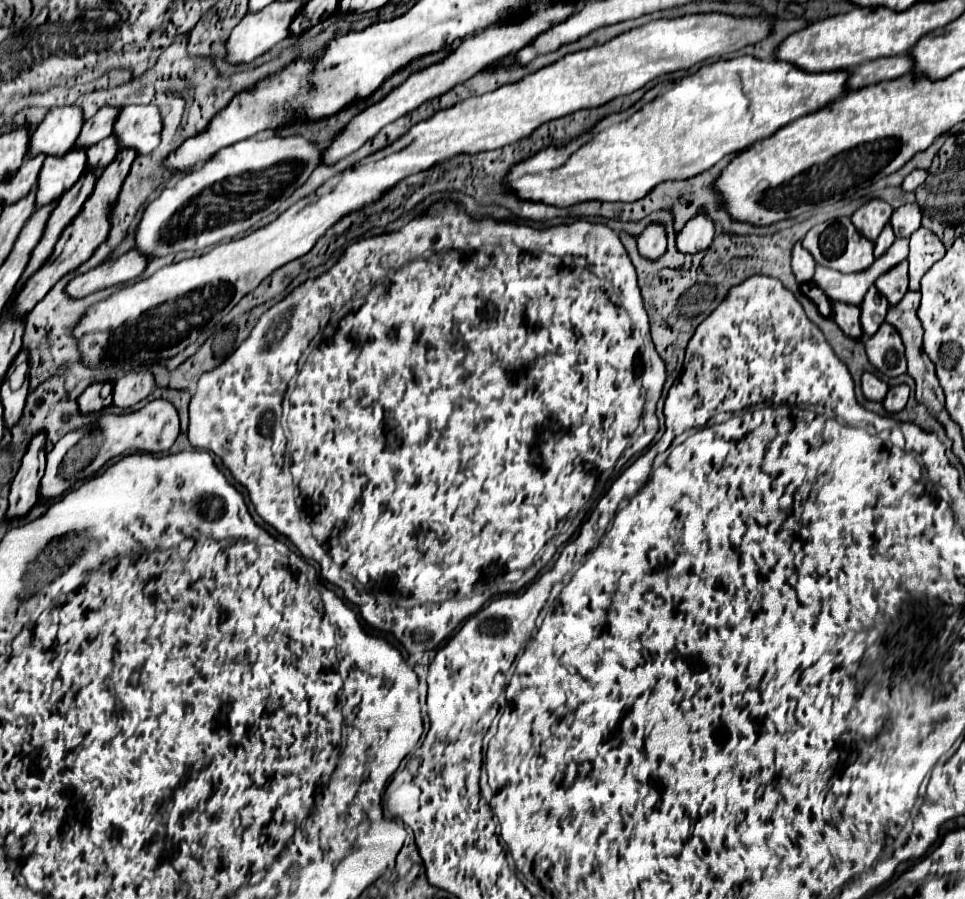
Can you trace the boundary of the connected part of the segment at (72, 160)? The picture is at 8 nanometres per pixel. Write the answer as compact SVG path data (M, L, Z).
M71 149L65 157L47 157L37 179L35 207L45 207L69 191L85 171L85 149Z

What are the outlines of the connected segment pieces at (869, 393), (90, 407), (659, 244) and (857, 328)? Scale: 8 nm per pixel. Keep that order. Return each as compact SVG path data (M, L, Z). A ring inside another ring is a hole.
M865 373L863 379L861 379L861 387L863 387L863 393L867 399L873 399L873 401L881 401L887 391L889 391L889 385L885 381L881 381L877 375L873 373Z
M93 383L79 397L79 409L83 413L99 411L99 409L107 407L111 403L111 399L113 399L113 387L105 387L105 383Z
M653 221L645 227L645 231L637 239L639 243L639 253L647 259L657 259L665 253L667 247L667 235L665 235L665 225L659 221Z
M833 301L833 321L851 337L861 337L863 329L859 323L859 307L843 301Z

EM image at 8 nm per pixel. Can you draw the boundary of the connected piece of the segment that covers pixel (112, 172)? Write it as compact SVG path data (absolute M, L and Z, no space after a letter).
M121 149L115 157L115 161L111 165L107 165L107 169L103 169L101 177L95 183L95 191L91 193L91 197L85 201L81 213L65 227L65 231L61 233L49 261L43 265L41 273L35 273L27 283L25 289L21 291L21 297L17 297L15 307L17 315L19 313L29 313L29 309L33 309L33 305L37 305L37 301L41 301L41 297L45 297L45 293L67 273L75 271L79 265L83 265L93 253L95 249L107 239L109 231L111 231L111 213L113 213L113 205L119 199L123 181L129 173L129 167L133 163L133 159L137 157L137 153L133 153L133 149Z

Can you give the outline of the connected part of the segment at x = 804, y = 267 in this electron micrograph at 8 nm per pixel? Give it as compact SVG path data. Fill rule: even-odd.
M797 241L797 243L793 245L791 265L793 265L793 273L795 273L795 277L797 277L799 283L803 283L803 281L811 281L811 279L813 279L815 259L811 257L809 251L805 251L805 247L801 245L801 241Z

